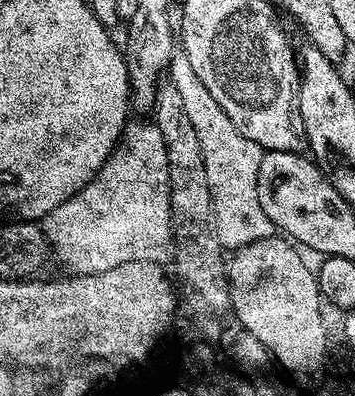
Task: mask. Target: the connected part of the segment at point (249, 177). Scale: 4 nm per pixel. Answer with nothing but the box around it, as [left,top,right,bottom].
[170,53,276,252]

